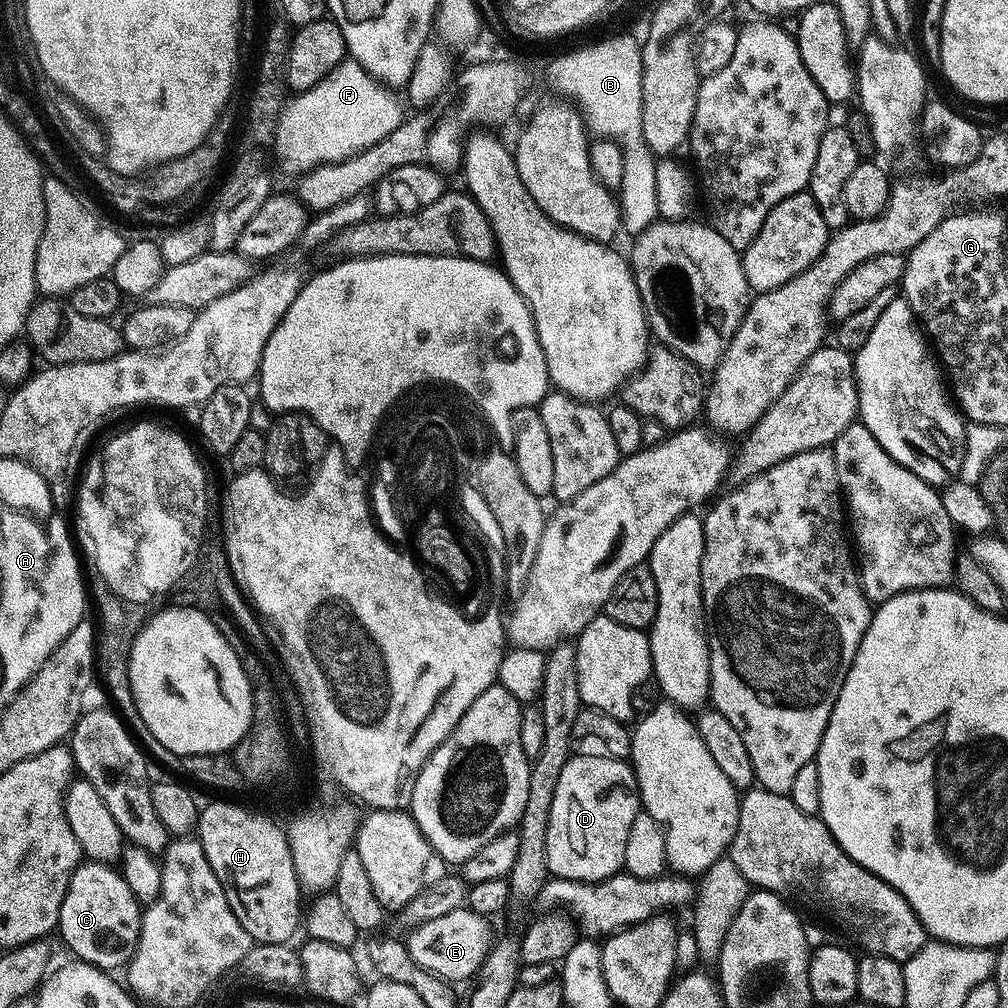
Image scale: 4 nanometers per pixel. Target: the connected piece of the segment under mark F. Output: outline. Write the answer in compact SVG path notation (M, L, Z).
M346 58L336 64L320 83L293 95L281 108L272 143L279 166L293 176L300 176L317 166L339 162L372 147L403 123L402 108L391 92L355 60Z

